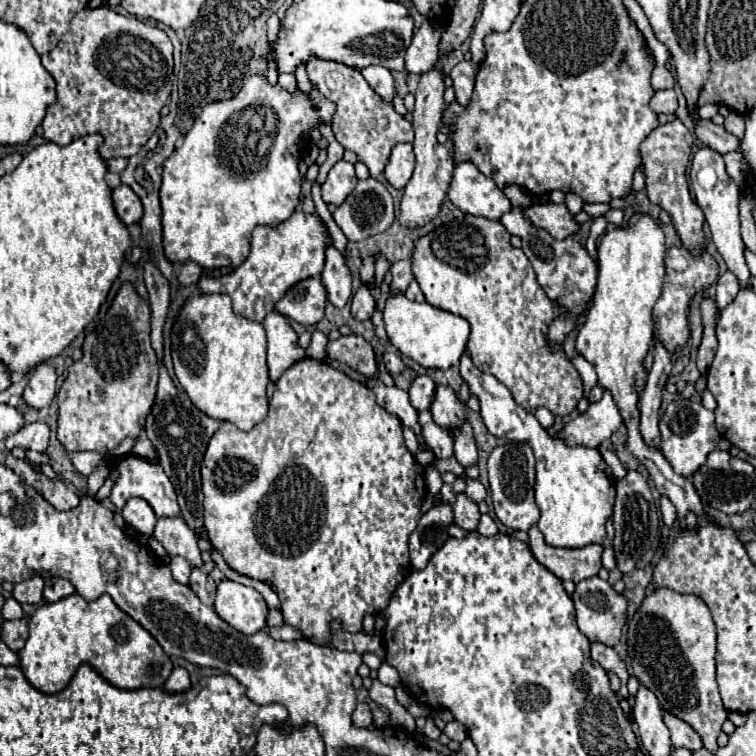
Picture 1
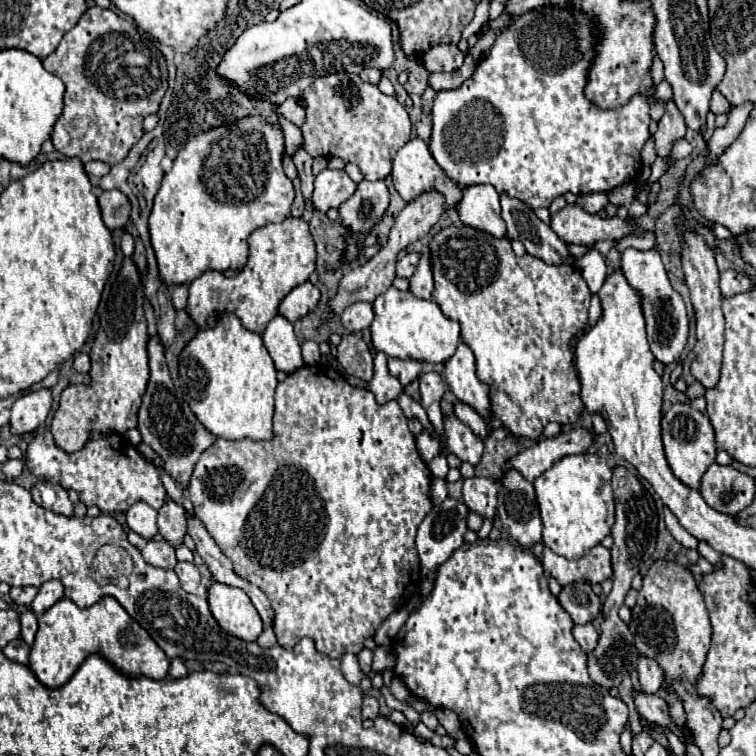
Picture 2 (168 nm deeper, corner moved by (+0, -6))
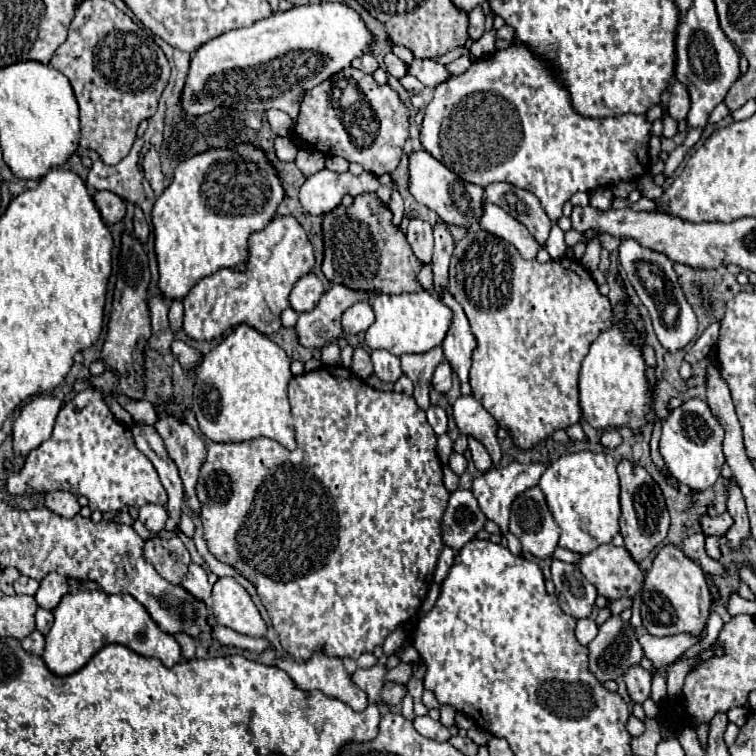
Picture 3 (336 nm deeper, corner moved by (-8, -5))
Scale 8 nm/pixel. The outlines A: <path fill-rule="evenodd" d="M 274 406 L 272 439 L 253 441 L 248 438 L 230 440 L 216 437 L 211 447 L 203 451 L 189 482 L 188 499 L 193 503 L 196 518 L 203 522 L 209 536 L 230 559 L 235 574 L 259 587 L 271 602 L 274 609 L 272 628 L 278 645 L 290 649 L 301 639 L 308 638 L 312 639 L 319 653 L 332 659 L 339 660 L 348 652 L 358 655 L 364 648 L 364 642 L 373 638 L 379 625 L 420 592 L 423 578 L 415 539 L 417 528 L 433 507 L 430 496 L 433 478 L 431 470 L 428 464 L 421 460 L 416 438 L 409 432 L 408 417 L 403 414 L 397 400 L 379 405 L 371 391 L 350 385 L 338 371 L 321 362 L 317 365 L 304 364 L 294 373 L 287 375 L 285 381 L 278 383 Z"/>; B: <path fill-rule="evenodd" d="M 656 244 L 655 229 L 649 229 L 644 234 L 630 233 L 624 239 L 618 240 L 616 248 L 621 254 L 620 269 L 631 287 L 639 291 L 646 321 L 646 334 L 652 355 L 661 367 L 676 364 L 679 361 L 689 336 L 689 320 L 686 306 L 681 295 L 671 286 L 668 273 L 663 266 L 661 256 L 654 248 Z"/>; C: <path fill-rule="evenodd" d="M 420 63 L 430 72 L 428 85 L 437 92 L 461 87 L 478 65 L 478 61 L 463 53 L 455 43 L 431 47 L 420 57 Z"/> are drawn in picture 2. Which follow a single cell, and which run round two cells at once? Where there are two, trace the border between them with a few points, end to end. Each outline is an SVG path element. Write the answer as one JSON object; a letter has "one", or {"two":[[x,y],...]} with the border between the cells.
{"A":"one","B":{"two":[[653,248],[640,249],[629,246],[622,252]]},"C":{"two":[[466,55],[463,62],[457,68],[448,72],[430,73]]}}

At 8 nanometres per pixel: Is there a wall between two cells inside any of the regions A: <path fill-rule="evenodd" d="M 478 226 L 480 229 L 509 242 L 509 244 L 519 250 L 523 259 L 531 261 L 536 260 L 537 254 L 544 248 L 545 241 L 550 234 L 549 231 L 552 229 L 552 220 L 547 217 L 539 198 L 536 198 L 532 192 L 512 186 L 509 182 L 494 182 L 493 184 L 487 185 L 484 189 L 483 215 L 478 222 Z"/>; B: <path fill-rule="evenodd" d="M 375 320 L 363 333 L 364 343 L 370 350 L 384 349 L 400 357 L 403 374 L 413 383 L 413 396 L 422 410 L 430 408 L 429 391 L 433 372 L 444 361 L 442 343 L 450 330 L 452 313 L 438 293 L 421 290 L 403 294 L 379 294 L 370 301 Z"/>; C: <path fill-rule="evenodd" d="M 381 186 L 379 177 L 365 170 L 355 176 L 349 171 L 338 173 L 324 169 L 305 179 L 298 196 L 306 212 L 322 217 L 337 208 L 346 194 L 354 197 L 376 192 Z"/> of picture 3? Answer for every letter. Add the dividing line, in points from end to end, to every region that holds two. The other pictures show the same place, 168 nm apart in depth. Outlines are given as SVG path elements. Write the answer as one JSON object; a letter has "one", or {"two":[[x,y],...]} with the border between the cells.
{"A":{"two":[[484,201],[499,205],[520,221],[528,232],[543,245]]},"B":{"two":[[441,345],[436,345],[426,352],[408,352],[399,356]]},"C":"one"}

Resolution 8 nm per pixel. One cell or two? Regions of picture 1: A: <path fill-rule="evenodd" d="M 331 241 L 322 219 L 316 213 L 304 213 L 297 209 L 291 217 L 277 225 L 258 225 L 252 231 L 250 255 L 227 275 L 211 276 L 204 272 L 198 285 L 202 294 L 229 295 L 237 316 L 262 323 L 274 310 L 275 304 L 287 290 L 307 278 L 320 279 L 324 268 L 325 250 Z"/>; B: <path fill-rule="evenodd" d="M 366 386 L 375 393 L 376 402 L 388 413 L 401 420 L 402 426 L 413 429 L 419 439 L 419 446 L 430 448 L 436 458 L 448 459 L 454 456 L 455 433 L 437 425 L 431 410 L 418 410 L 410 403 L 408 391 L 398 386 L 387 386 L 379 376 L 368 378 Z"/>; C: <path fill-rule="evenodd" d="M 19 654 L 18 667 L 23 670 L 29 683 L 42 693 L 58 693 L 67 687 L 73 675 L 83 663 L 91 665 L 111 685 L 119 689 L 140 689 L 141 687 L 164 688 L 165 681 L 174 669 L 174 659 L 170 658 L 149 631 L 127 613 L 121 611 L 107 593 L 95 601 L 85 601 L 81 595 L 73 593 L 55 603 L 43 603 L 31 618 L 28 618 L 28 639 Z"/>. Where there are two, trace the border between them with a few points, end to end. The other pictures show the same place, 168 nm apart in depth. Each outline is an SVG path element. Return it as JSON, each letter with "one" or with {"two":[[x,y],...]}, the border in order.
{"A":"one","B":{"two":[[417,409],[416,418],[419,426],[419,437],[425,445]]},"C":"one"}

